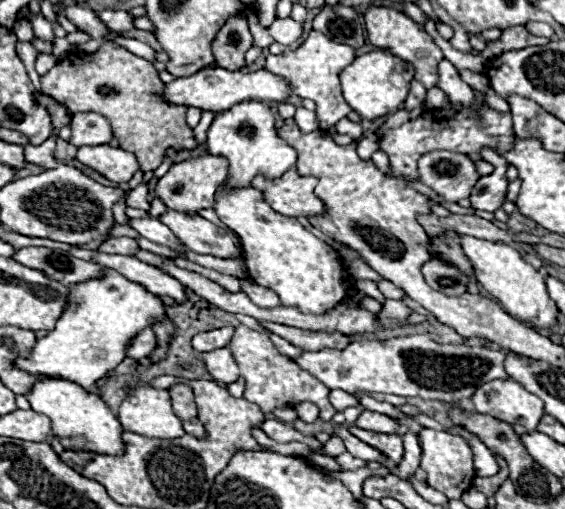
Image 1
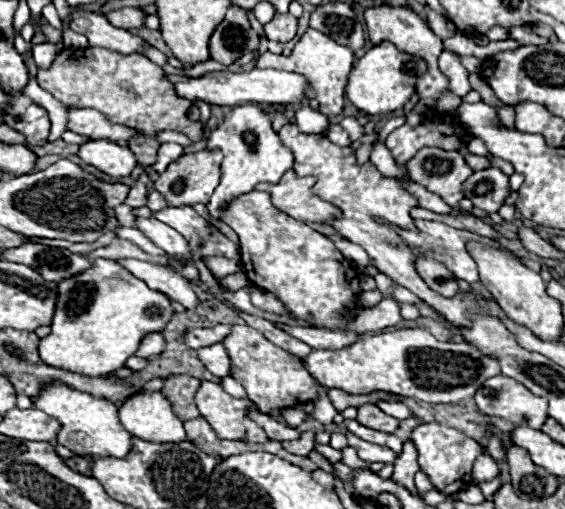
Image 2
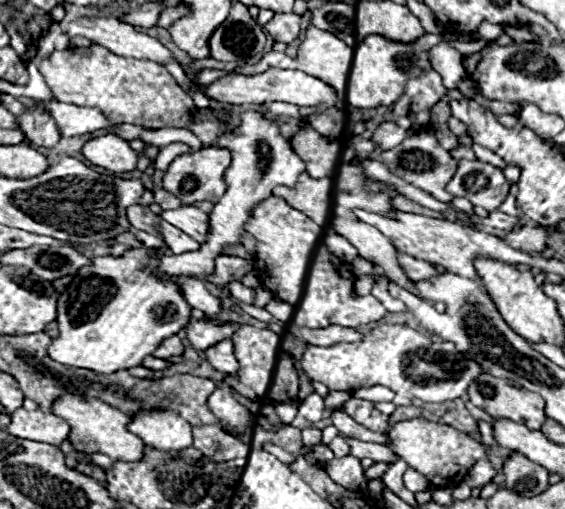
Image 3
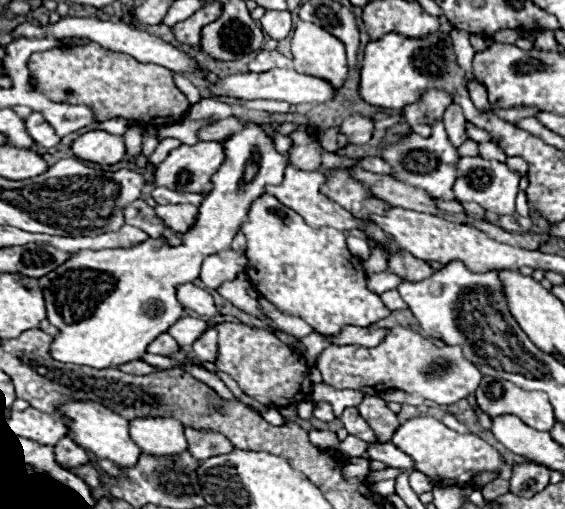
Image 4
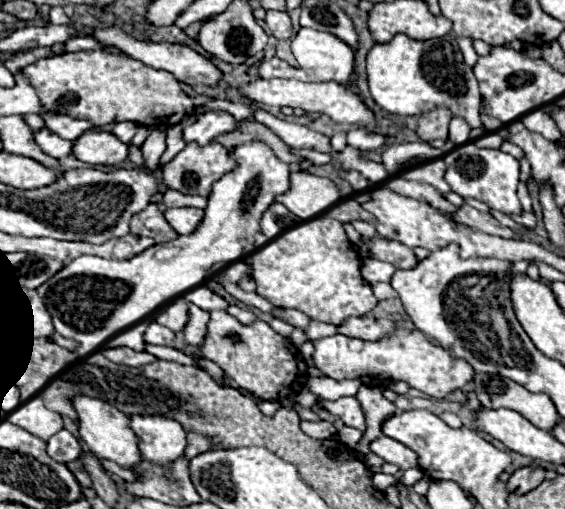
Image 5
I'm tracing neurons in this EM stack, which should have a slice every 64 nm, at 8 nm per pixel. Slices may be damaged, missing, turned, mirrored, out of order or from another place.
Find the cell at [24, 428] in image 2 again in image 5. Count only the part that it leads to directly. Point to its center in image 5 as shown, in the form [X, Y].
[30, 414]

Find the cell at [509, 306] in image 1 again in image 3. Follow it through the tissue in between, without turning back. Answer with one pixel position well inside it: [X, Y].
[528, 311]

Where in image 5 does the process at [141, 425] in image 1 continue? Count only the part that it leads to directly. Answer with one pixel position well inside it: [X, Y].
[161, 440]

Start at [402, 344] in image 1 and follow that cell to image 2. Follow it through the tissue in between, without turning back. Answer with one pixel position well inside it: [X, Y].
[411, 362]

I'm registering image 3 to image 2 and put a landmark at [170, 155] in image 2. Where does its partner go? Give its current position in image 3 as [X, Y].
[177, 157]

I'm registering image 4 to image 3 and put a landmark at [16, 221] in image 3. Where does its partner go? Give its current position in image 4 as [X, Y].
[11, 220]

